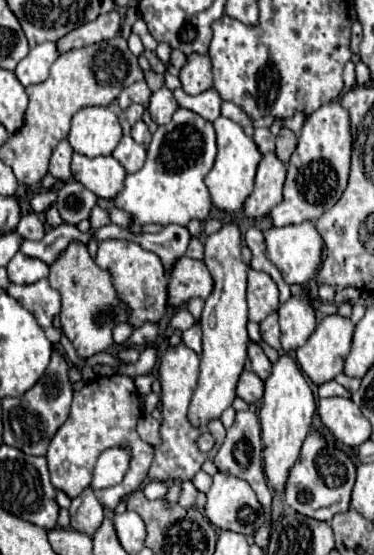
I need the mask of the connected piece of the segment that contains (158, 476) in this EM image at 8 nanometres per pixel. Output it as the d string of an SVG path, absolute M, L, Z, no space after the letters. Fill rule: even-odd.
M182 343L178 347L168 347L166 353L162 355L160 359L160 367L158 367L158 375L160 375L160 385L162 385L162 425L160 425L160 445L154 447L154 461L150 465L150 471L148 471L148 479L154 479L154 481L186 481L186 479L192 479L202 463L210 459L218 453L224 437L226 437L226 429L222 425L220 419L214 419L214 421L208 421L206 425L192 425L190 417L188 417L188 407L190 407L190 399L194 395L194 389L196 389L196 381L198 381L198 365L200 365L200 357L184 347ZM204 431L210 431L214 437L216 437L216 445L210 453L200 453L198 447L196 447L196 437Z

